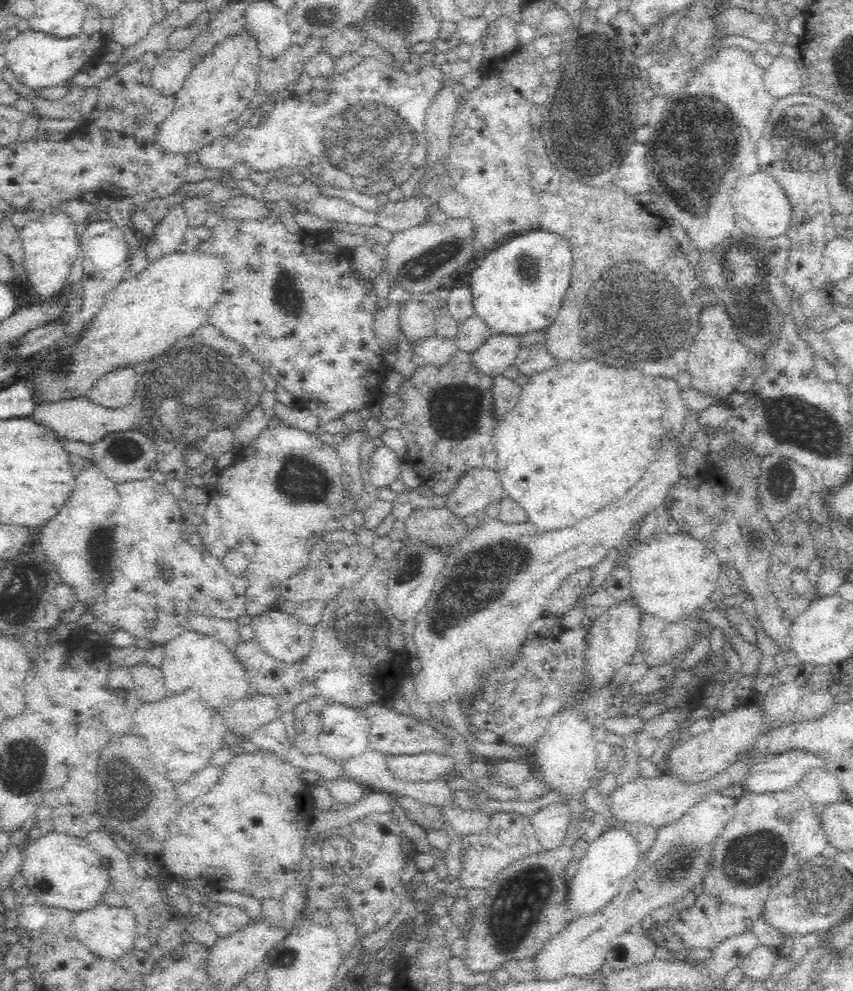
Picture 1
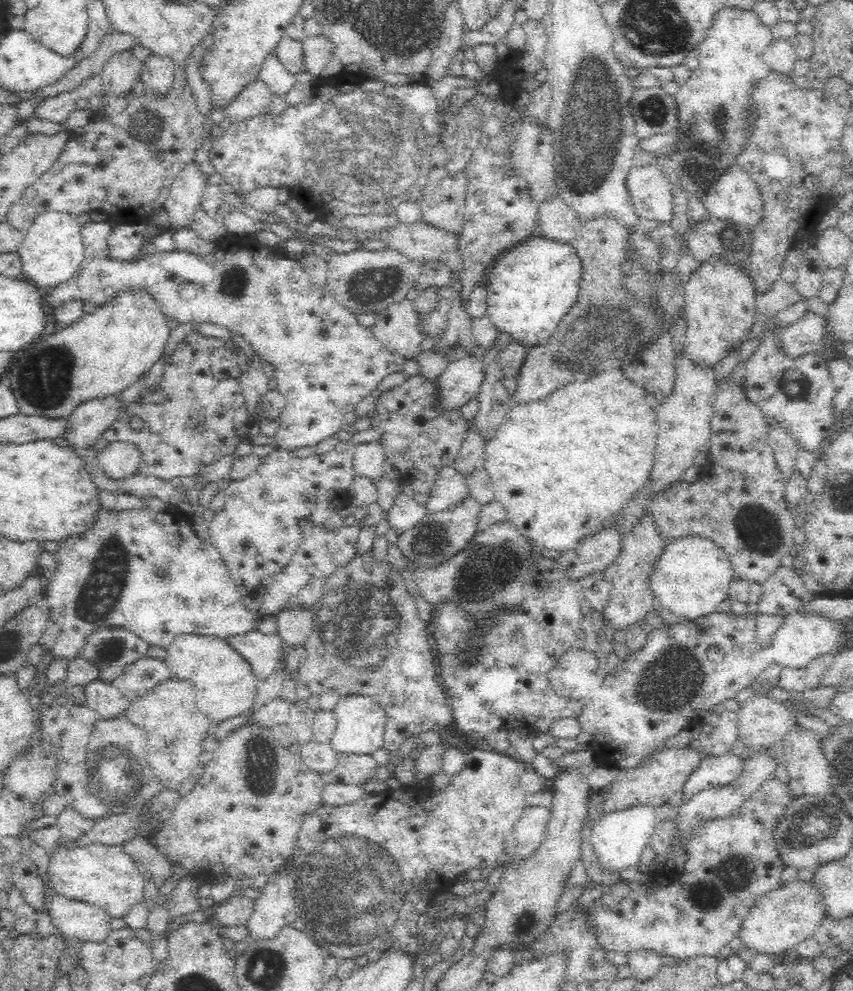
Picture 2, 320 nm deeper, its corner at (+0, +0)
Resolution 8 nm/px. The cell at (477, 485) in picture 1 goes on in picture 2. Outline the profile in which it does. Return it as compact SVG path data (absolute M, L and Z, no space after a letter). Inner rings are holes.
M454 464L439 469L425 504L428 512L445 511L454 504L460 504L462 501L470 499L470 489L468 489L466 478L467 474L456 469Z

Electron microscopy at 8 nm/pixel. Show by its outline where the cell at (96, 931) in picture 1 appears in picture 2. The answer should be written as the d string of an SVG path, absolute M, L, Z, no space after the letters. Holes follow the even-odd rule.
M54 895L49 900L51 924L56 932L69 941L102 943L110 936L110 913L84 902L66 901Z

